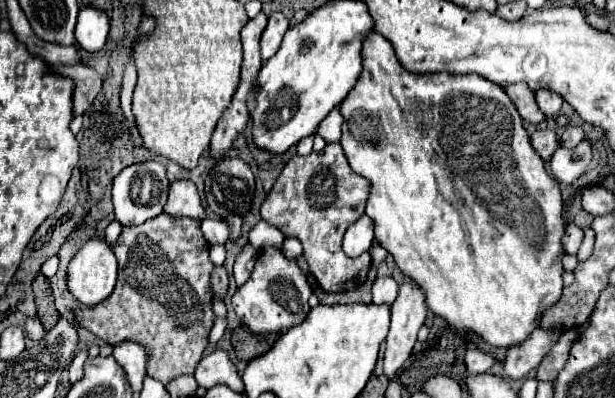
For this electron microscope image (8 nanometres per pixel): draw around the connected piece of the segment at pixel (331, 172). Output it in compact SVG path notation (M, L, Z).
M331 143L321 153L309 153L305 157L295 155L287 161L261 205L261 217L287 237L299 239L309 271L319 287L329 293L339 293L365 283L369 273L369 253L351 259L341 249L347 227L365 213L369 191L369 181L351 171L341 145Z

